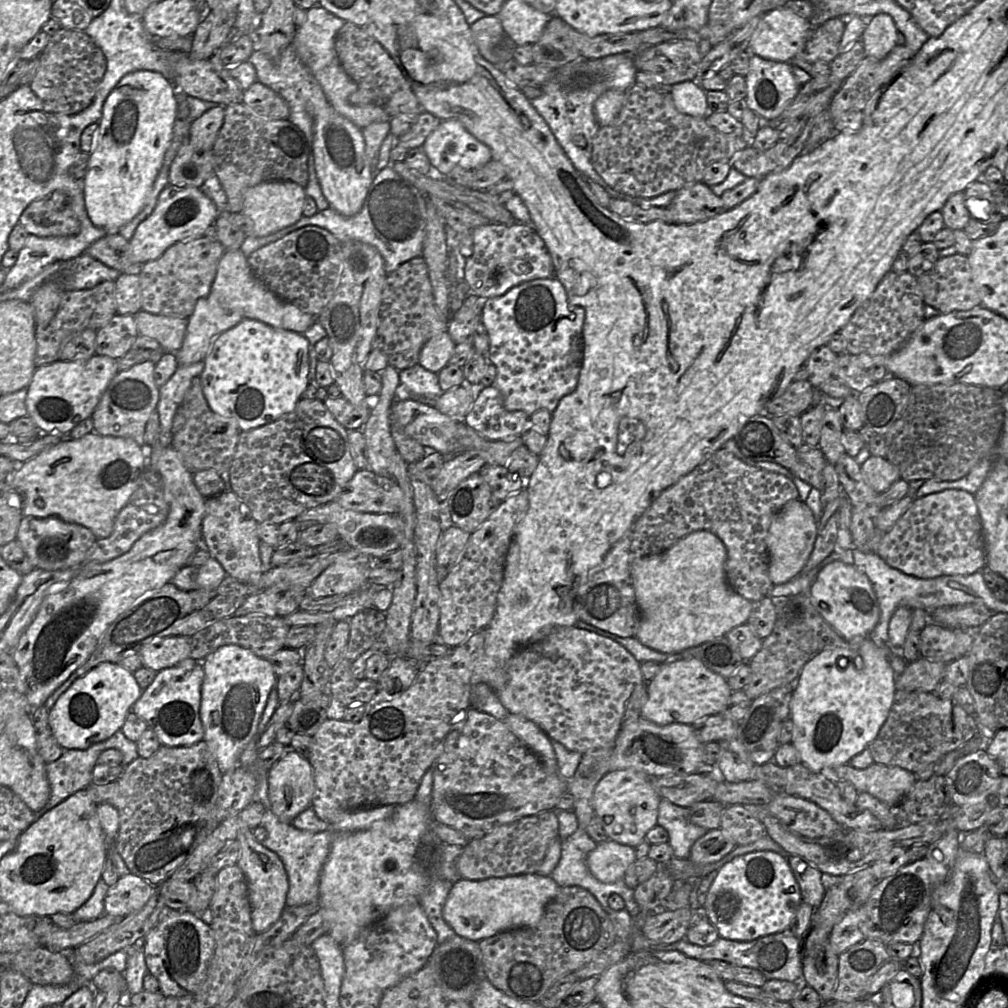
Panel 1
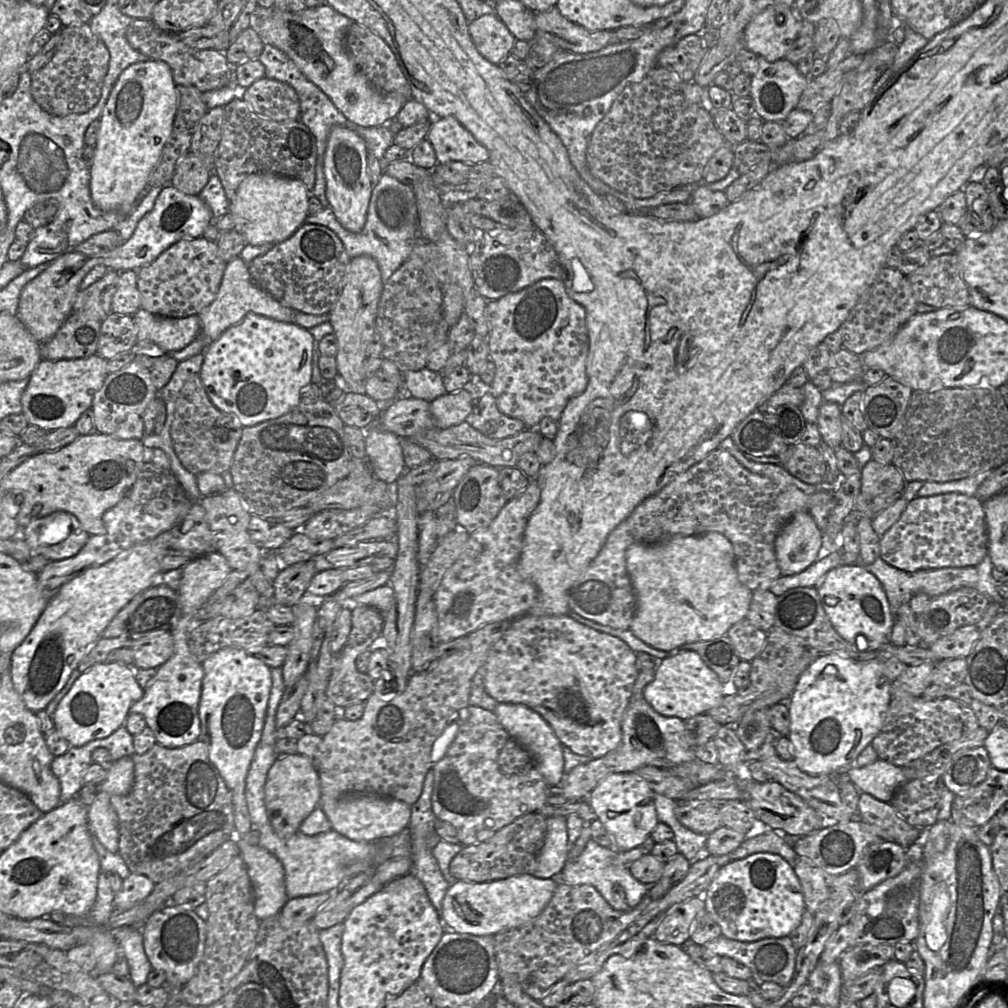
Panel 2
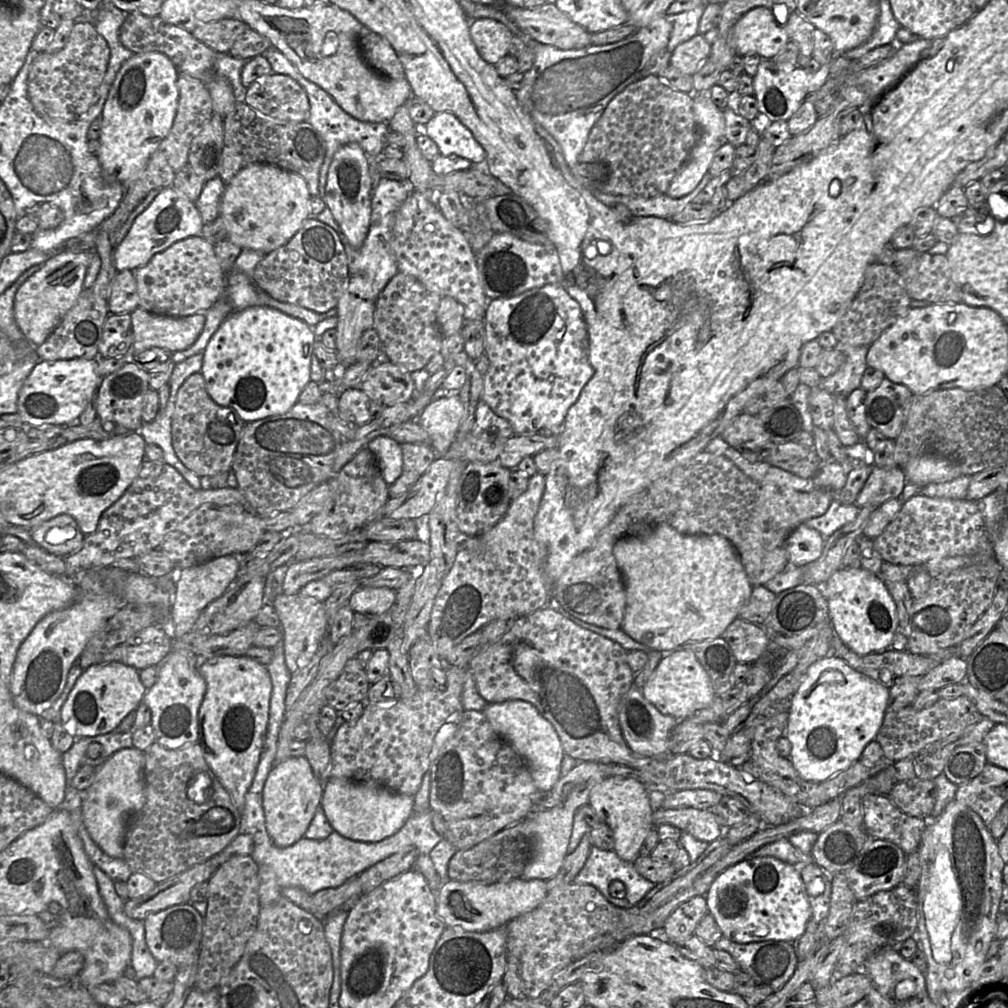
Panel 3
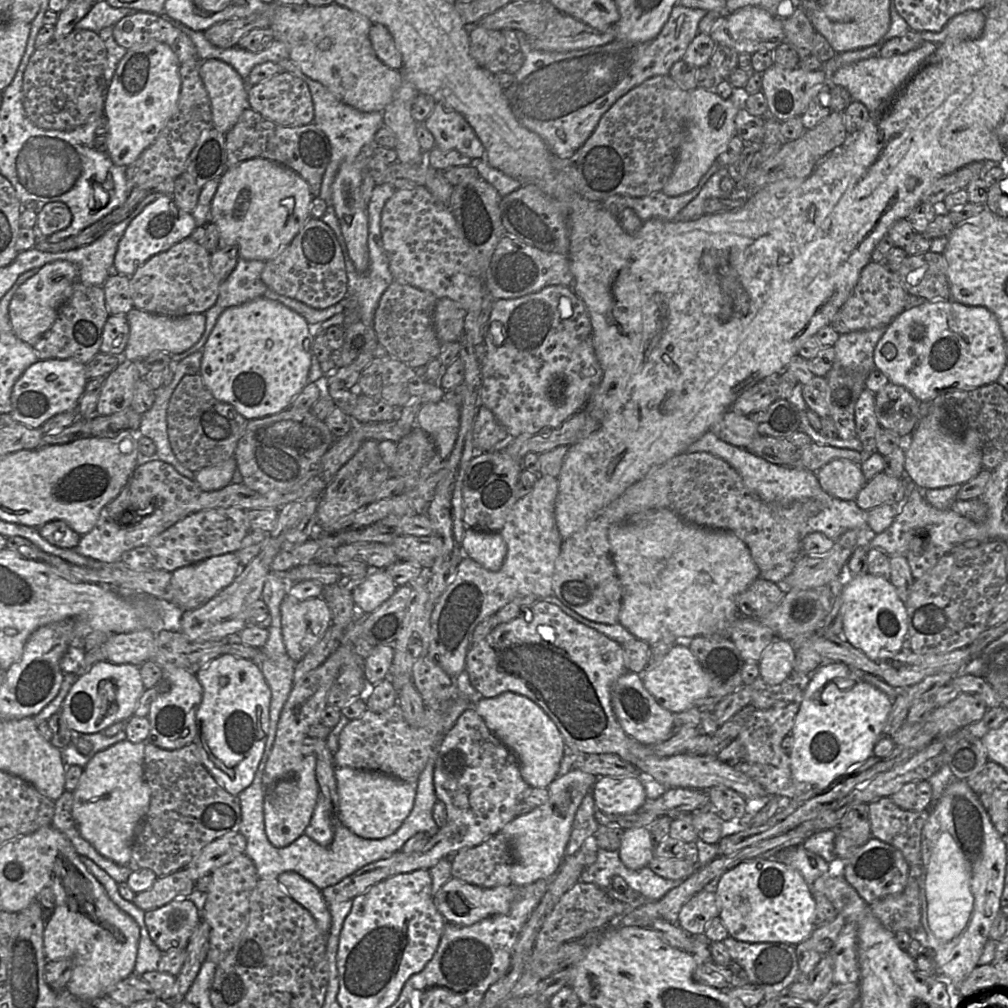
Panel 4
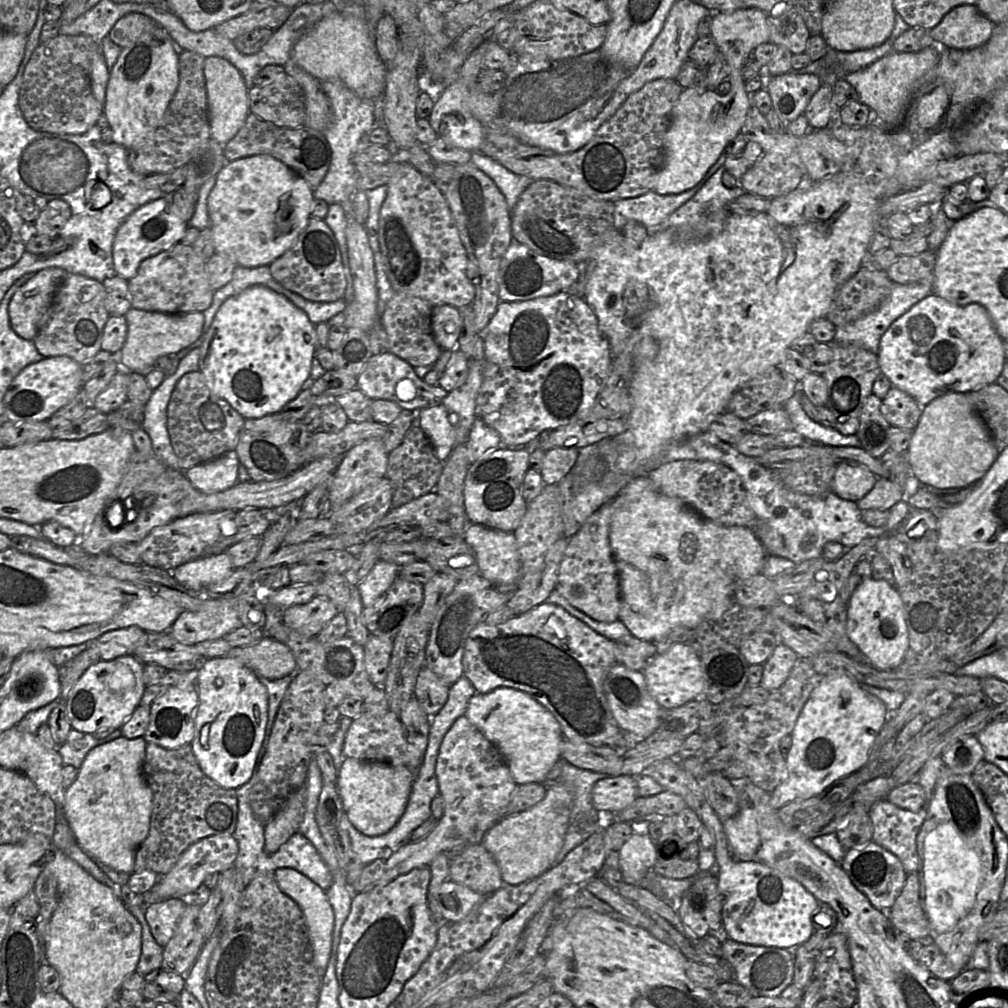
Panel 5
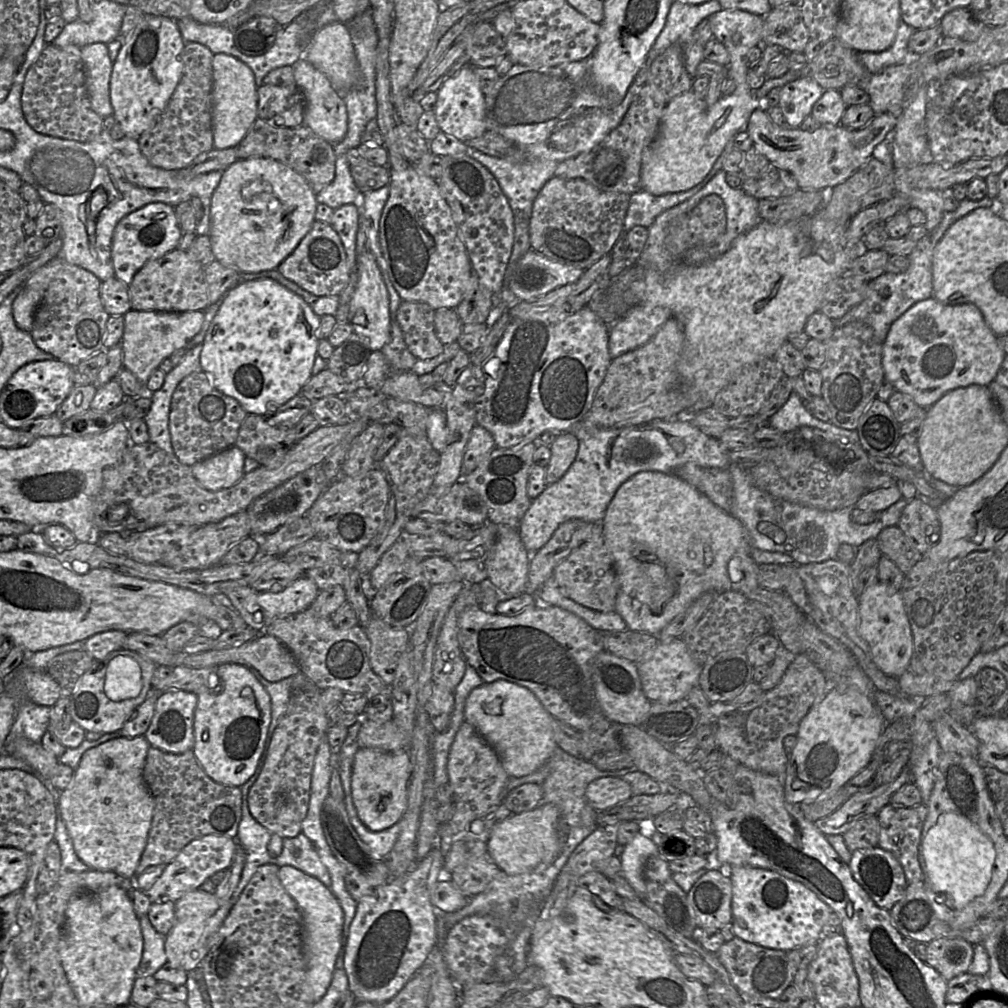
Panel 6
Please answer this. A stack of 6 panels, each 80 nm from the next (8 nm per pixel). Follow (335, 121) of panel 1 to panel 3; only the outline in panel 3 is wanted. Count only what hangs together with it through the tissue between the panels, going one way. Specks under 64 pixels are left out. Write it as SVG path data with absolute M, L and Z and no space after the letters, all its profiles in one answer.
M346 144L334 154L327 175L324 202L349 244L355 249L362 247L370 226L372 199L371 181L368 173L370 160L358 144Z

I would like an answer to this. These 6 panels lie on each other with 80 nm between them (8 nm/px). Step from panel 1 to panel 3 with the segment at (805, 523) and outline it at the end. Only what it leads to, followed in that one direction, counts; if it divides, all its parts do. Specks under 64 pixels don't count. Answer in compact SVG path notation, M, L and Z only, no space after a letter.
M805 523L795 528L785 541L789 565L804 567L820 558L826 540Z

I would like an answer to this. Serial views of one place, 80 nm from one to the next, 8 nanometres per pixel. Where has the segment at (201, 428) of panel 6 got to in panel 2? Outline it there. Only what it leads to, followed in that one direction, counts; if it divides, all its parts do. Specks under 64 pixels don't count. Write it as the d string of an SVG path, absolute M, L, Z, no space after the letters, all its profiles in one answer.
M192 375L185 382L176 400L170 435L179 460L189 472L222 474L229 470L243 428L237 415L223 412L211 402L200 375Z

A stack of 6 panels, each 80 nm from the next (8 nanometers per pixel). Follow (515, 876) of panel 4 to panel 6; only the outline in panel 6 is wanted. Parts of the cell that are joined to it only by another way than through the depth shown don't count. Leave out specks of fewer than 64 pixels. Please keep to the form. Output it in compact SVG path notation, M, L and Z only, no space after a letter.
M551 803L514 814L493 828L487 844L488 854L507 875L529 872L554 857L558 846L558 820L559 809Z

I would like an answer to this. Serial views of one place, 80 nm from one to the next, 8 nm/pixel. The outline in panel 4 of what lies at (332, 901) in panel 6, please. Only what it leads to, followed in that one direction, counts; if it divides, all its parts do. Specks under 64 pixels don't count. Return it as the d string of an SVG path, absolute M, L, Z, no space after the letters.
M293 871L281 873L277 881L288 896L310 912L320 931L327 936L331 926L331 915L322 892L313 883Z

